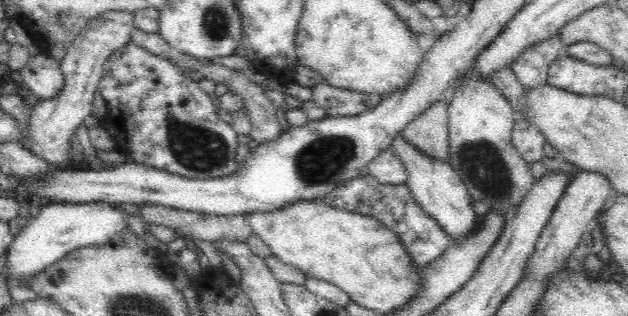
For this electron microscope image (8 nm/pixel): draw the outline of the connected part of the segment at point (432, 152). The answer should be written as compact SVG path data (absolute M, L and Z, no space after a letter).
M448 97L422 112L406 124L404 139L418 151L449 163Z

